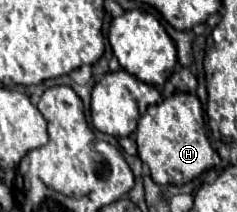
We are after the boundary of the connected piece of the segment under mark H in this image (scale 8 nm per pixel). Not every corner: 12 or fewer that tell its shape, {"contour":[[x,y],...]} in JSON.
{"contour":[[197,95],[139,119],[139,159],[157,185],[219,165]]}

